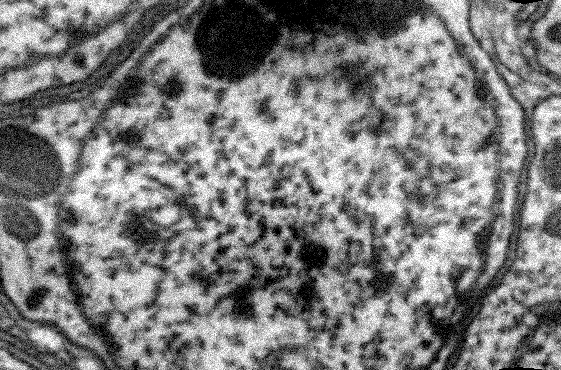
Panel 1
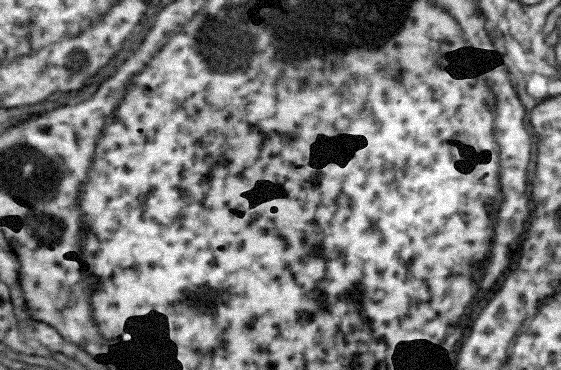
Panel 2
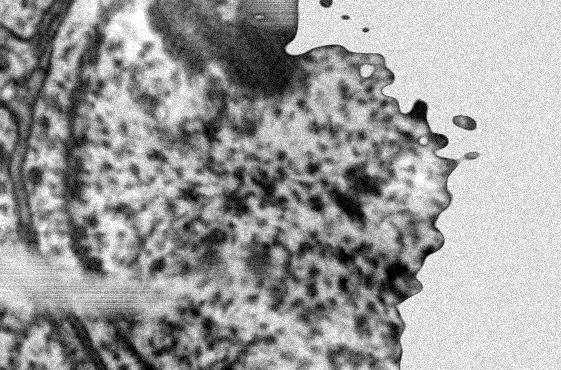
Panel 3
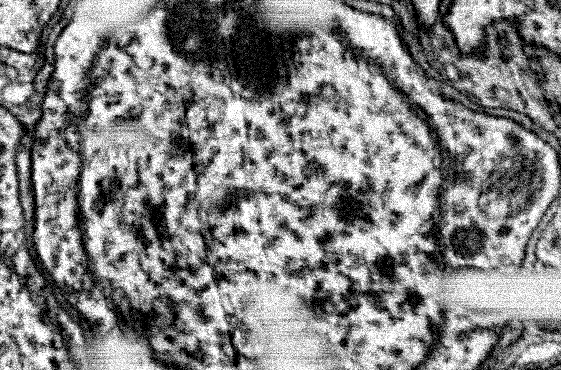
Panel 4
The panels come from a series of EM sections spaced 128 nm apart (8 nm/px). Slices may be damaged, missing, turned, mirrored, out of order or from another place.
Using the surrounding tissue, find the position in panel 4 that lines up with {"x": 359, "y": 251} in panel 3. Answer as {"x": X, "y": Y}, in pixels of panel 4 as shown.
{"x": 354, "y": 259}

